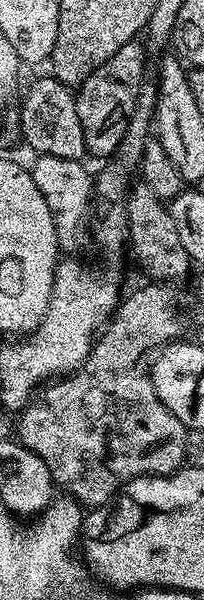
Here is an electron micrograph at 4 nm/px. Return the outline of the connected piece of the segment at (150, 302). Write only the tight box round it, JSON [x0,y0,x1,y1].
[16,282,188,509]

